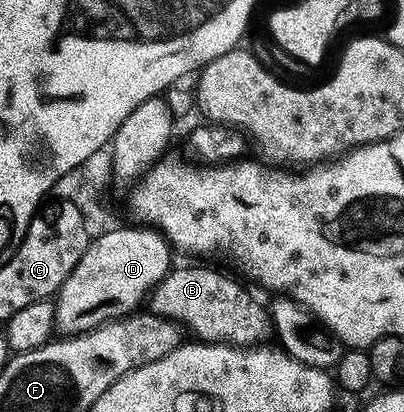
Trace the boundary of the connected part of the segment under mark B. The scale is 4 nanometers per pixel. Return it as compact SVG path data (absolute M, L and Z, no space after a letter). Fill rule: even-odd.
M209 264L195 265L199 266L176 265L154 286L149 295L150 313L179 323L192 339L200 342L244 348L266 343L273 334L270 313L251 299L244 283L218 274Z

